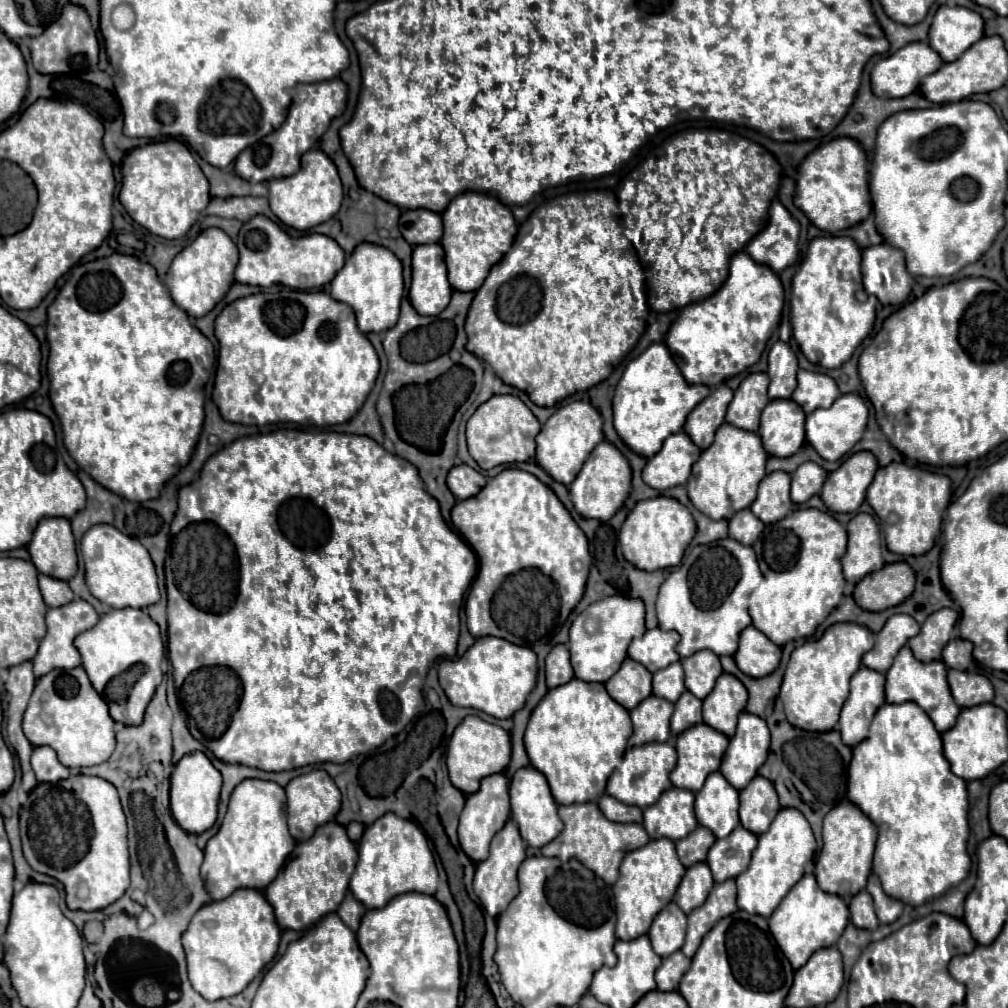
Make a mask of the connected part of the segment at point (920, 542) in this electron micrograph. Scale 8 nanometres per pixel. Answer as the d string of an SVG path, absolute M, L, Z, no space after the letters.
M892 462L886 468L878 468L872 484L866 490L866 502L878 516L890 552L902 556L926 554L934 546L942 526L942 514L950 504L950 478L906 466L902 462Z

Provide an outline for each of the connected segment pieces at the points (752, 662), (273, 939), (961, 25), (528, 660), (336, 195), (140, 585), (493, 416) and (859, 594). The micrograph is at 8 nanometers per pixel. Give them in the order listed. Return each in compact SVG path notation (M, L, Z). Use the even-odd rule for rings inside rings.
M748 626L746 630L742 630L738 642L740 646L738 646L738 652L734 654L734 660L736 660L736 666L746 676L764 678L778 668L780 656L782 656L780 646L770 642L754 626Z
M236 890L228 898L220 902L210 902L202 906L196 916L192 918L188 930L182 936L182 946L186 954L188 964L188 980L192 988L204 998L204 1000L220 1000L240 994L254 976L276 956L280 942L280 926L274 922L274 910L266 902L264 894L258 890Z
M940 6L930 26L928 44L944 62L954 62L984 36L980 14L962 6Z
M478 638L458 660L442 660L440 686L454 706L476 708L494 718L510 718L518 712L536 686L536 654L526 646L514 646L502 638Z
M314 148L302 156L302 166L296 174L292 174L290 178L278 178L268 182L268 200L270 210L282 224L304 232L330 220L340 210L342 182L334 162L320 148Z
M98 524L84 534L80 550L86 566L86 584L92 596L100 602L112 608L148 608L160 600L154 562L136 538L114 530L114 526Z
M492 396L488 402L480 404L466 424L466 440L470 456L478 462L482 470L492 470L502 464L530 462L536 452L536 436L540 432L540 422L528 410L528 406L516 396Z
M906 562L886 564L882 570L868 574L858 582L854 600L862 610L882 612L902 604L914 592L914 570Z

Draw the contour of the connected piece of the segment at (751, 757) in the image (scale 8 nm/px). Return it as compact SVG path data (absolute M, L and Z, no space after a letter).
M742 712L736 734L729 740L719 771L736 790L742 790L766 762L768 748L770 732L766 722L750 712Z

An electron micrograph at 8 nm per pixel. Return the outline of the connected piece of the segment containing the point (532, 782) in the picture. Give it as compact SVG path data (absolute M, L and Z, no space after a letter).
M532 766L520 768L510 784L510 800L512 800L512 820L520 830L520 836L528 842L532 848L542 848L544 844L552 842L562 832L562 820L558 818L558 806L550 794L548 782L538 770Z

